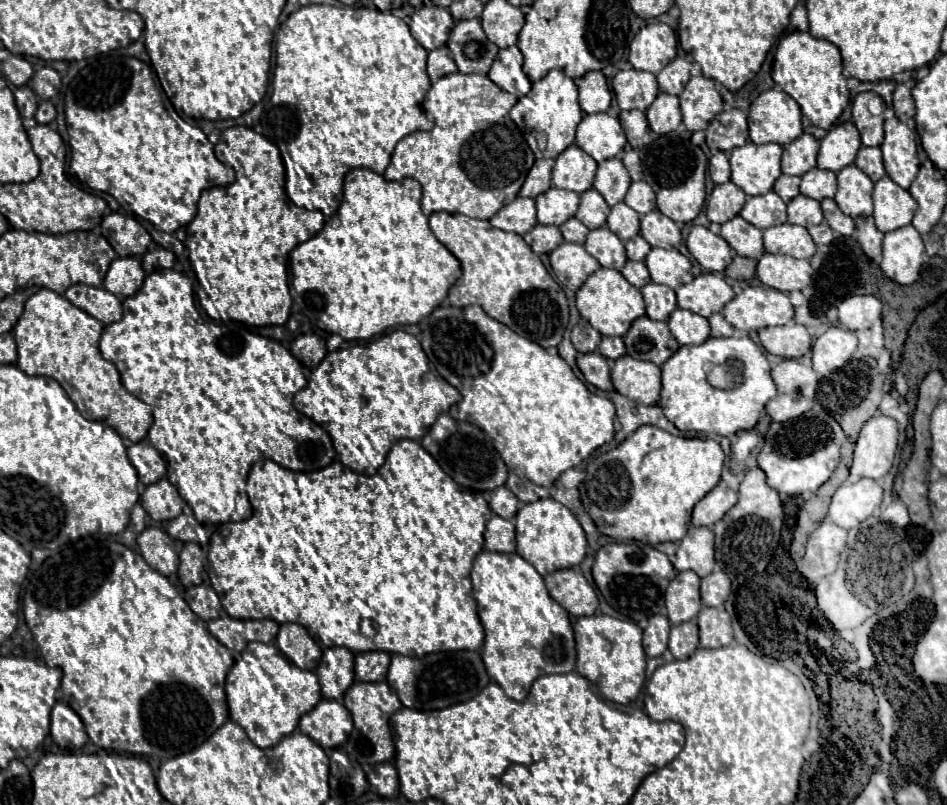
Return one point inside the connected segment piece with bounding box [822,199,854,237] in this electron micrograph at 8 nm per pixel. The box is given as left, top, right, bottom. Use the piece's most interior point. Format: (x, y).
(833, 216)

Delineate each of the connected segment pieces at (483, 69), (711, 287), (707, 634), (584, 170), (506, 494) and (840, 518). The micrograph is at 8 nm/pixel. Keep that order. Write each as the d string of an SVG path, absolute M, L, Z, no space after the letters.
M478 19L458 21L450 33L448 49L460 73L488 73L498 47L488 41Z
M702 273L692 283L680 285L676 289L678 307L698 313L702 317L710 317L718 313L732 297L732 287L724 281L724 277L714 273Z
M702 607L696 617L696 623L700 627L700 647L716 649L734 643L730 617L724 609Z
M570 145L556 157L556 165L552 169L552 185L558 189L584 193L592 187L594 173L596 161L578 145Z
M504 485L496 487L490 493L490 509L504 519L514 519L516 511L518 511L518 499L508 487L504 487Z
M860 479L858 483L842 483L832 495L828 519L844 529L858 527L878 509L882 487L878 481Z

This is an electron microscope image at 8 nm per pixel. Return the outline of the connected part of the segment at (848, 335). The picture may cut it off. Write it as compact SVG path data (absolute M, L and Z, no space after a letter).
M830 327L812 345L812 365L818 373L828 375L840 369L856 351L856 335L844 327Z

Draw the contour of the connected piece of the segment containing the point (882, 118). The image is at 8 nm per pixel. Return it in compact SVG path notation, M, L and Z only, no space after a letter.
M872 91L858 93L852 101L852 119L860 131L862 145L874 147L884 141L884 122L895 116L882 98Z

